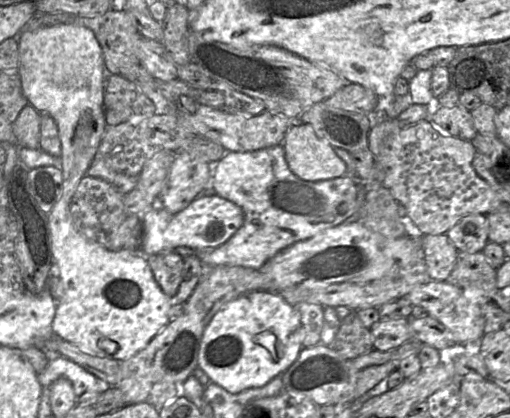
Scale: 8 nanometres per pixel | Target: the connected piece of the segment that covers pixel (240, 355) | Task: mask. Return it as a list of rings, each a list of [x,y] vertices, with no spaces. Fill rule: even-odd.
[[[273,291],[245,293],[226,303],[206,326],[198,354],[198,368],[230,393],[262,387],[282,375],[302,350],[300,313]]]

